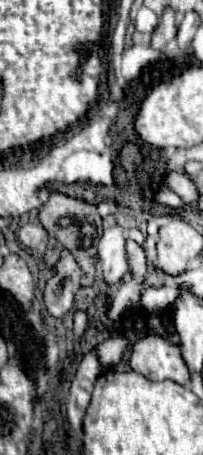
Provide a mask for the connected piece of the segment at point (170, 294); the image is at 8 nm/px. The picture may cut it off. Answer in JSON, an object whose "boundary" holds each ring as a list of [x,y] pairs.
{"boundary":[[[164,285],[164,287],[150,287],[142,293],[140,301],[138,301],[138,307],[142,307],[144,311],[148,313],[154,313],[154,311],[162,311],[166,307],[170,307],[176,297],[178,297],[178,287],[170,287],[170,285]]]}

